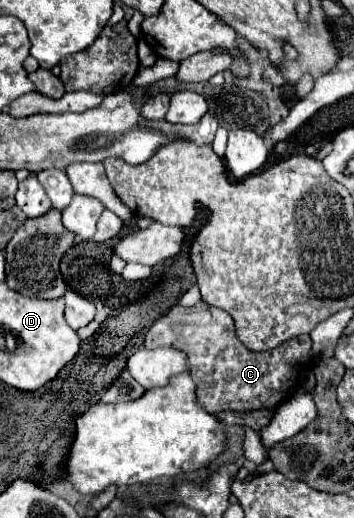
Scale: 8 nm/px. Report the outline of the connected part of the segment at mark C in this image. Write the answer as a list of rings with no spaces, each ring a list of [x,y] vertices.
[[[198,302],[196,306],[172,306],[168,314],[158,318],[144,338],[146,348],[174,346],[184,350],[190,360],[190,372],[196,382],[196,398],[198,404],[210,414],[222,410],[274,410],[292,388],[306,374],[308,352],[312,340],[308,334],[292,338],[290,342],[282,342],[282,346],[270,352],[252,352],[238,342],[234,320],[220,308],[214,308],[206,302]]]

